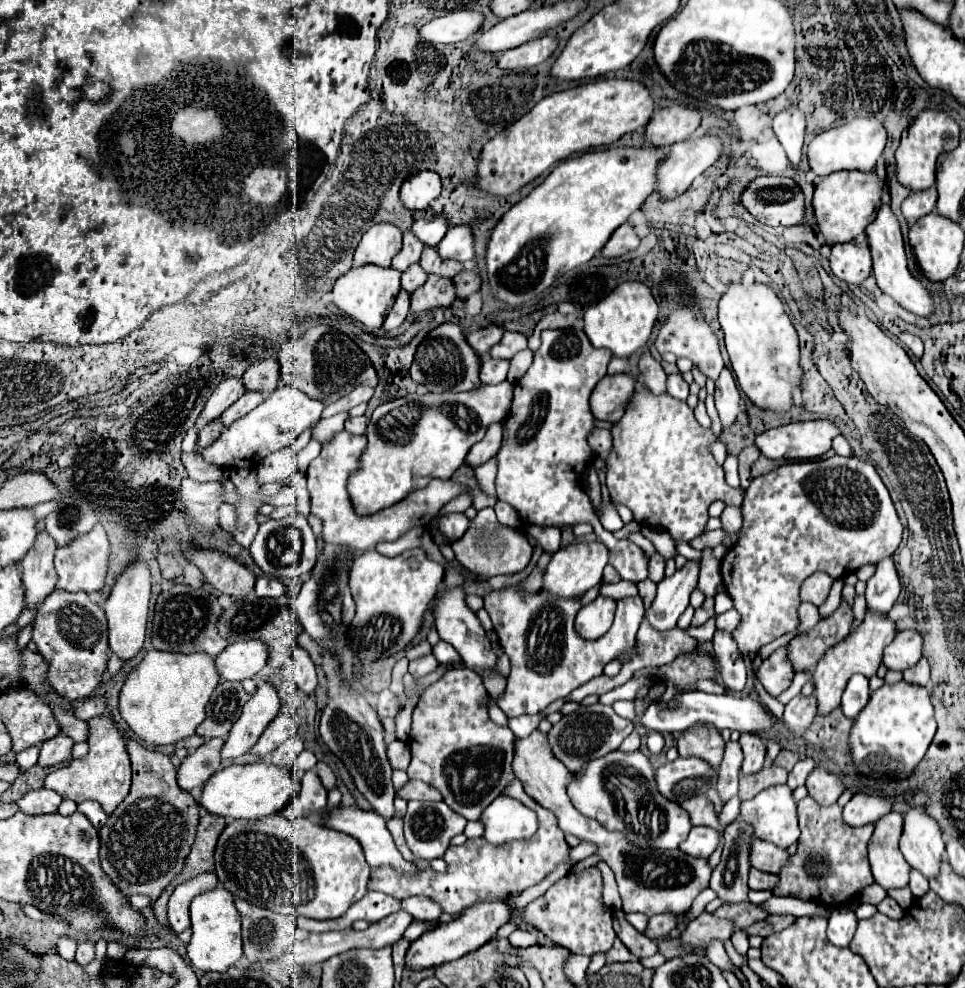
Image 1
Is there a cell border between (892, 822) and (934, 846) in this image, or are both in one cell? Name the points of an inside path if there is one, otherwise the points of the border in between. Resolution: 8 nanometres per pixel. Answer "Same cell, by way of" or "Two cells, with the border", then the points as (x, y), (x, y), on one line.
Two cells, with the border (903, 814), (903, 830), (899, 841), (899, 847), (900, 852), (902, 852), (904, 858), (906, 859), (906, 862), (910, 864), (911, 868)

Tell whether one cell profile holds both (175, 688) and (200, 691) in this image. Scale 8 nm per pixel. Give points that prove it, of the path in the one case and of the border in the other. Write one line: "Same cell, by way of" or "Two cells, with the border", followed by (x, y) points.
Same cell, by way of (188, 691)

